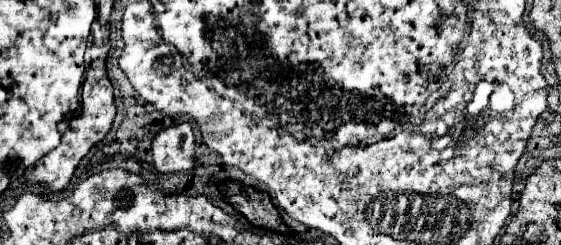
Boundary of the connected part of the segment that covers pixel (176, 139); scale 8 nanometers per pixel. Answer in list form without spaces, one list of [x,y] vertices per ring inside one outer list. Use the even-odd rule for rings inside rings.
[[[189,121],[171,125],[159,131],[153,139],[151,153],[157,171],[161,173],[177,173],[189,171],[193,167],[193,125]]]

